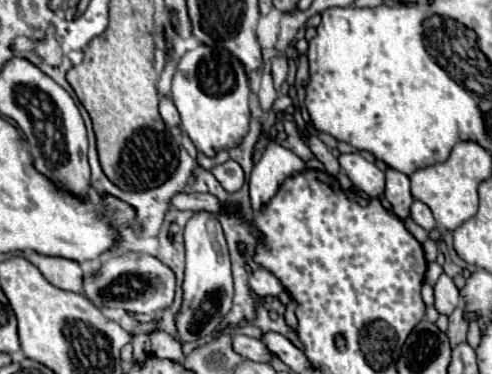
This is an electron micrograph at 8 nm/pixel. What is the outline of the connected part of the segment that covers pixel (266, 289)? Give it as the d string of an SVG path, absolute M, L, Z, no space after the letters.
M255 269L249 275L249 285L261 297L267 297L267 295L275 297L277 295L277 277L273 273L269 273L267 269Z

